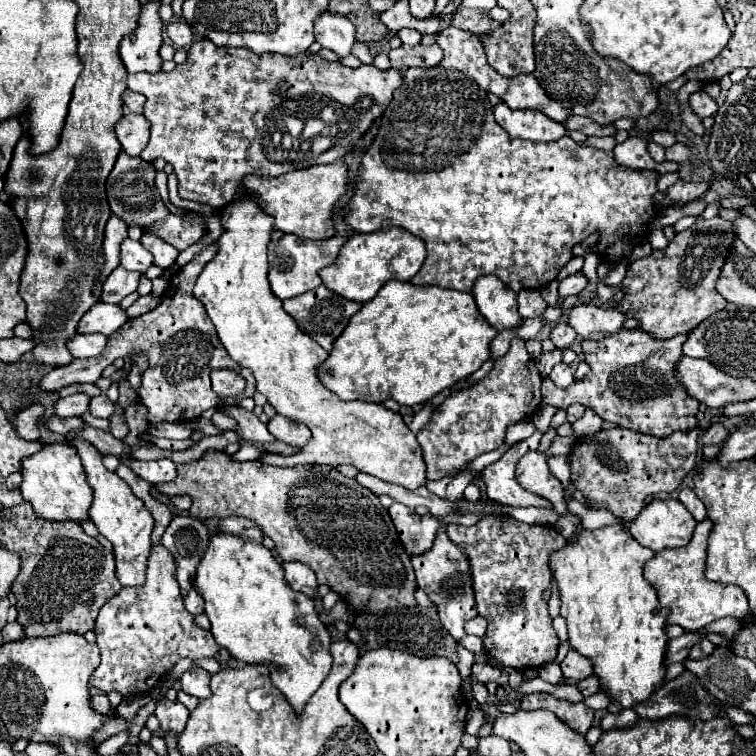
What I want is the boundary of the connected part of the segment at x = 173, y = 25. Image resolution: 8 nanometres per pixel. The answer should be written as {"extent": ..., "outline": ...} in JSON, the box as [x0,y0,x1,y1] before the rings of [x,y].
{"extent":[166,20,194,48],"outline":[[[182,20],[180,22],[170,22],[166,26],[166,34],[168,34],[168,38],[172,40],[172,44],[176,48],[188,48],[192,44],[192,40],[194,40],[194,34],[192,34],[190,26],[186,22],[182,22]]]}

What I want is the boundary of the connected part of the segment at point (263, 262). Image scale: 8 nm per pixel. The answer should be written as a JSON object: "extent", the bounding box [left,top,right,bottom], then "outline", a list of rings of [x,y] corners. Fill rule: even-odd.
{"extent":[194,194,424,488],"outline":[[[244,194],[220,208],[220,220],[224,232],[216,244],[218,252],[200,272],[194,296],[204,304],[230,358],[252,370],[258,392],[268,398],[268,404],[278,414],[306,424],[312,432],[312,440],[298,454],[268,456],[268,452],[262,452],[258,462],[270,466],[350,464],[360,472],[404,488],[424,486],[422,448],[398,412],[364,400],[344,402],[320,384],[316,366],[328,358],[328,352],[300,332],[268,284],[268,244],[274,218],[260,208],[254,196]]]}

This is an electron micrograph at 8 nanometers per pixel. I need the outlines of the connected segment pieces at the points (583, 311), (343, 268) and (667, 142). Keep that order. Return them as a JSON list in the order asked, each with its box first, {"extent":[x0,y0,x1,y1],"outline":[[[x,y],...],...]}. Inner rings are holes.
[{"extent":[568,304,626,340],"outline":[[[580,304],[570,310],[568,324],[584,340],[602,340],[624,328],[626,314],[618,308],[604,308],[594,304]]]},{"extent":[320,228,426,304],"outline":[[[382,228],[370,234],[354,234],[342,246],[336,262],[322,268],[320,276],[332,292],[338,292],[348,300],[358,300],[360,304],[364,304],[372,300],[378,294],[378,290],[392,278],[402,282],[412,280],[416,272],[422,268],[424,260],[426,246],[418,236],[412,236],[402,228]]]},{"extent":[650,130,676,148],"outline":[[[656,130],[656,132],[652,132],[650,138],[652,138],[656,144],[664,146],[664,148],[668,148],[668,146],[672,146],[672,144],[676,142],[676,134],[672,134],[672,132],[668,132],[668,130]]]}]

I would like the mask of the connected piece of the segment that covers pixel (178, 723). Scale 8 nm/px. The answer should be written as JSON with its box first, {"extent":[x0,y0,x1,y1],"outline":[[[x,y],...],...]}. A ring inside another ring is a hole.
{"extent":[156,700,188,736],"outline":[[[162,700],[162,702],[158,702],[158,706],[156,706],[156,718],[160,720],[160,730],[158,730],[158,736],[164,736],[164,732],[168,732],[168,730],[174,730],[176,734],[180,734],[180,730],[182,730],[182,726],[186,724],[186,720],[188,720],[188,710],[186,710],[186,706],[184,704],[180,704],[178,700]]]}

